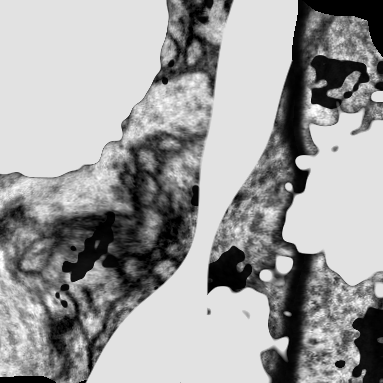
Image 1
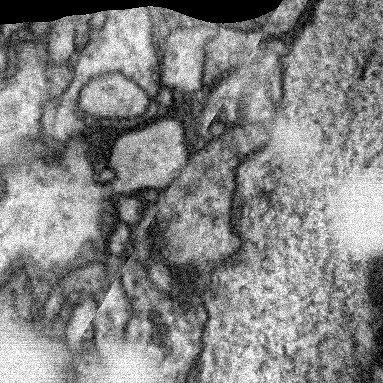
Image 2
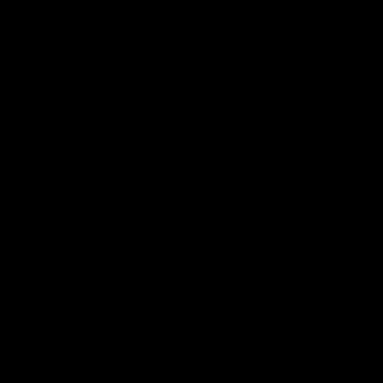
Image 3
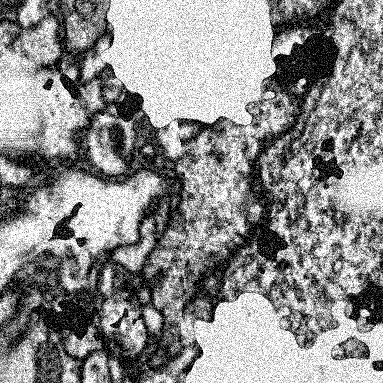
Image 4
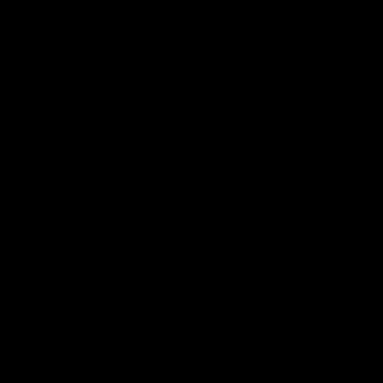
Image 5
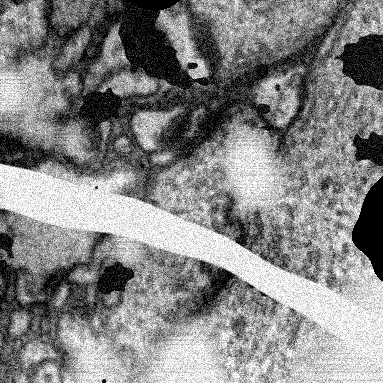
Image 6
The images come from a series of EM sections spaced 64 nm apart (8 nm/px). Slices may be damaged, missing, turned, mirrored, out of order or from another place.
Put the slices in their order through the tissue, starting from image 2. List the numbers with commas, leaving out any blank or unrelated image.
2, 1, 4, 6

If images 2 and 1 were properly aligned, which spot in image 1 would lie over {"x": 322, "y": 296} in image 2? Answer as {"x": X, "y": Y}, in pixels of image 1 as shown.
{"x": 322, "y": 316}

